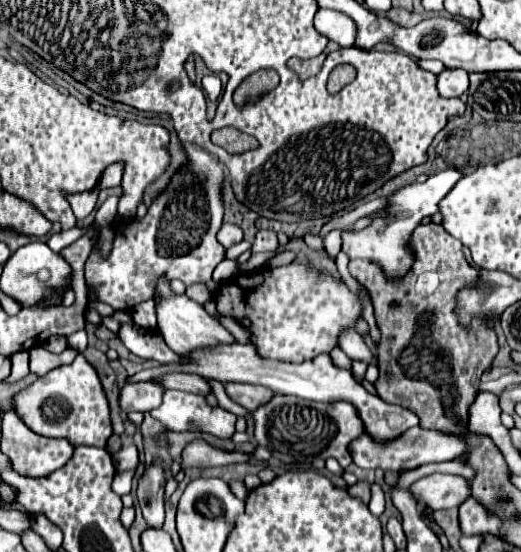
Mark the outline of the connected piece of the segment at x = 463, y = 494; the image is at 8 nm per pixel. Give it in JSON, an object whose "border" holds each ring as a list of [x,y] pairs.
{"border":[[[430,474],[416,480],[410,488],[416,504],[424,504],[428,510],[442,510],[460,506],[470,496],[470,482],[462,476]]]}

